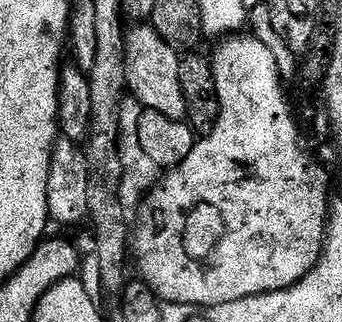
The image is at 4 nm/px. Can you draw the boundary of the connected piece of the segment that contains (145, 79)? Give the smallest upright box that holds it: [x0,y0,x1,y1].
[124,23,188,121]

